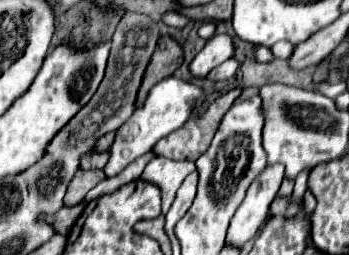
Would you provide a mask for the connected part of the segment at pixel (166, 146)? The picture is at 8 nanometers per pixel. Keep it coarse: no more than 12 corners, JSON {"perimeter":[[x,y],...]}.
{"perimeter":[[241,88],[193,110],[183,128],[159,140],[157,156],[197,160]]}

